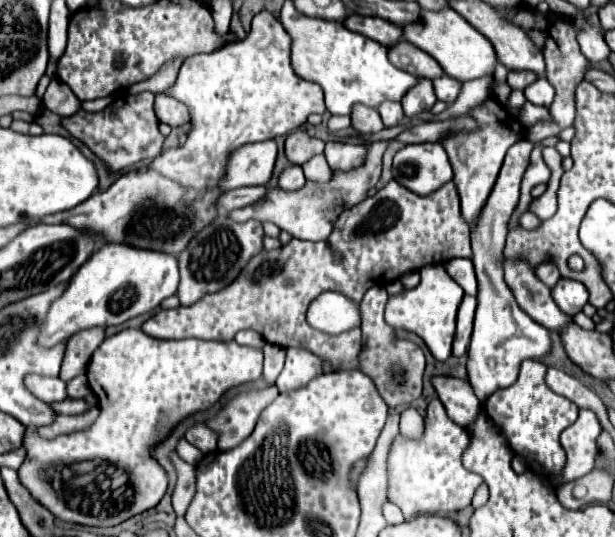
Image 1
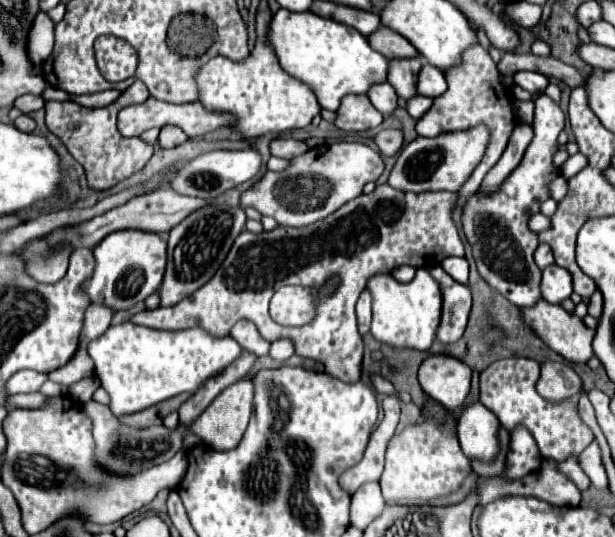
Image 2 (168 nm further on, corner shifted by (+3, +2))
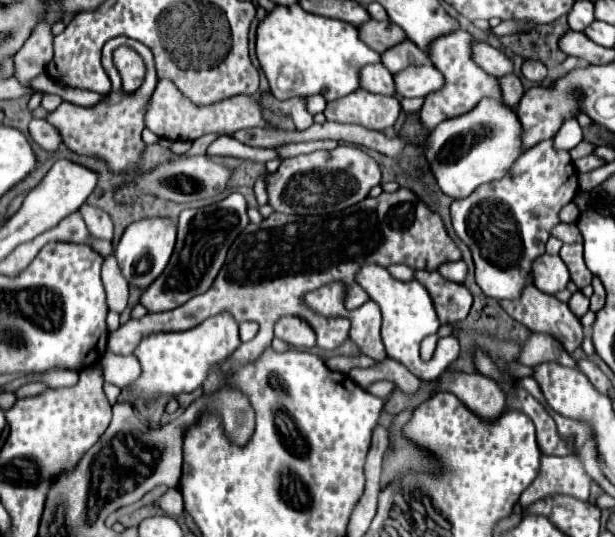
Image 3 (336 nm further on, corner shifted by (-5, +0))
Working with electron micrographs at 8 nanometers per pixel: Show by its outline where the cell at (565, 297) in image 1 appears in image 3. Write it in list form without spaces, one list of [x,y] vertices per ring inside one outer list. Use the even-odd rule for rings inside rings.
[[[547,254],[539,256],[533,274],[535,274],[535,286],[551,296],[565,290],[567,284],[571,282],[569,270],[559,256],[547,256]]]

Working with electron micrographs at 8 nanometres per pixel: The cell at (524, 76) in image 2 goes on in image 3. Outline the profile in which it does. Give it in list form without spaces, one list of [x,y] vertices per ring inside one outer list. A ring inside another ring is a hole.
[[[525,62],[521,70],[523,70],[523,76],[535,84],[541,84],[547,78],[547,68],[539,62]]]

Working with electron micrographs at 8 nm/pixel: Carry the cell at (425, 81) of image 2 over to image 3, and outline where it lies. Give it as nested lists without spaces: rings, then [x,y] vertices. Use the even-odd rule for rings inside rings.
[[[431,62],[421,68],[407,68],[407,72],[395,76],[395,88],[403,98],[425,98],[431,92],[439,92],[443,86],[445,78]]]

